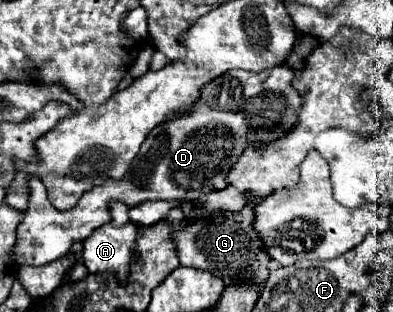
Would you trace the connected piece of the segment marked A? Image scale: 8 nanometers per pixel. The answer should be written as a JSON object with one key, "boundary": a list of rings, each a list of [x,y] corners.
{"boundary":[[[113,201],[109,204],[111,210],[112,222],[100,226],[98,230],[94,230],[86,240],[84,240],[84,264],[88,268],[88,272],[92,274],[102,274],[102,272],[110,272],[114,274],[120,282],[126,282],[128,272],[130,272],[130,262],[132,262],[132,244],[136,242],[138,226],[127,222],[129,220],[129,207],[120,201]]]}

